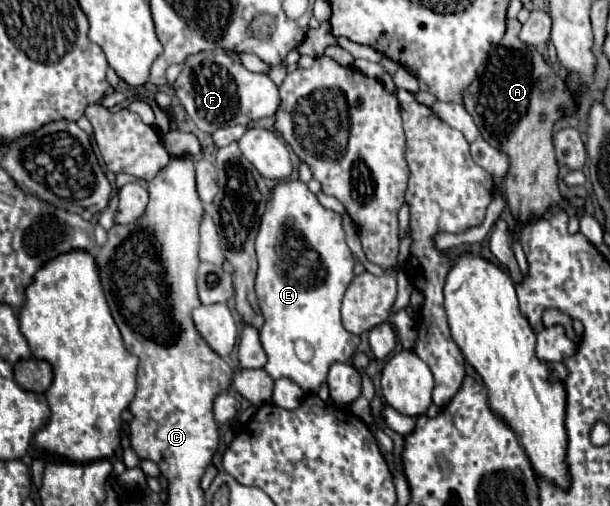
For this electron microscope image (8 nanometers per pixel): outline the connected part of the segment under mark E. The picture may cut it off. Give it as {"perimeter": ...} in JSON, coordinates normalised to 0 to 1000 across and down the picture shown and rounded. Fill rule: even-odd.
{"perimeter":[[[461,356],[444,379],[444,399],[431,419],[431,439],[418,474],[425,538],[418,553],[418,577],[425,589],[434,640],[425,652],[428,680],[434,680],[438,719],[434,735],[448,747],[477,747],[500,775],[520,775],[536,747],[536,731],[549,715],[572,715],[589,684],[589,664],[569,656],[559,636],[559,597],[569,565],[579,553],[582,506],[566,478],[566,458],[559,447],[559,427],[546,415],[526,407],[520,387],[493,356]],[[484,672],[500,672],[513,688],[513,708],[497,715],[484,700]]]}

